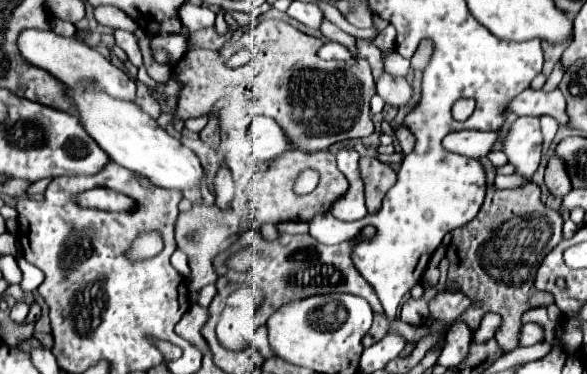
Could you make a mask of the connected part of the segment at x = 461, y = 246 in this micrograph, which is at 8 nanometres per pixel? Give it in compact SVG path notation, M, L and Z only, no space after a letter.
M481 157L486 173L487 189L481 211L471 219L471 223L463 225L463 229L453 231L451 245L447 247L449 259L449 283L457 283L459 291L463 291L471 299L479 299L473 307L469 307L459 319L467 321L471 329L475 329L481 317L487 311L495 311L503 317L503 327L497 333L497 343L503 347L503 355L519 347L519 331L523 327L521 315L531 307L547 307L553 303L553 295L535 289L535 271L543 257L551 253L561 241L563 219L559 211L547 209L541 203L541 191L535 183L527 183L517 189L499 191L494 187L495 171L487 157Z

